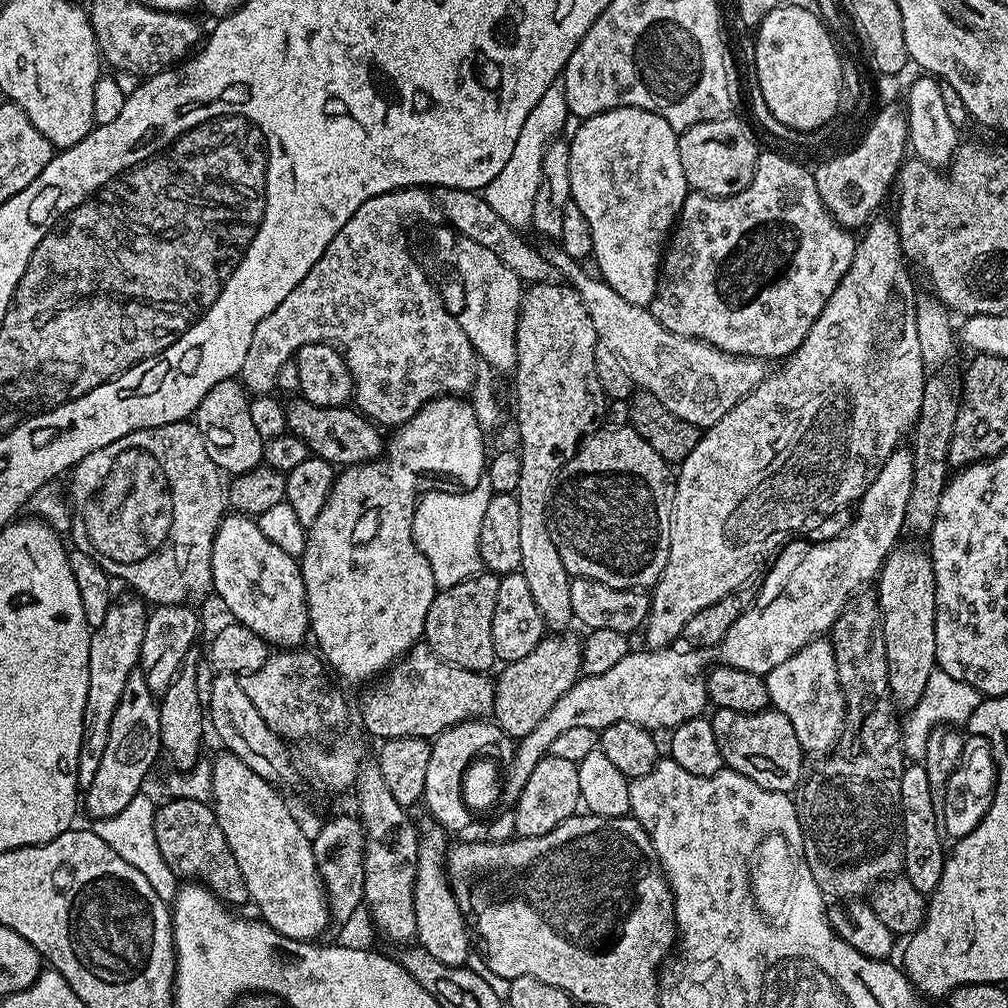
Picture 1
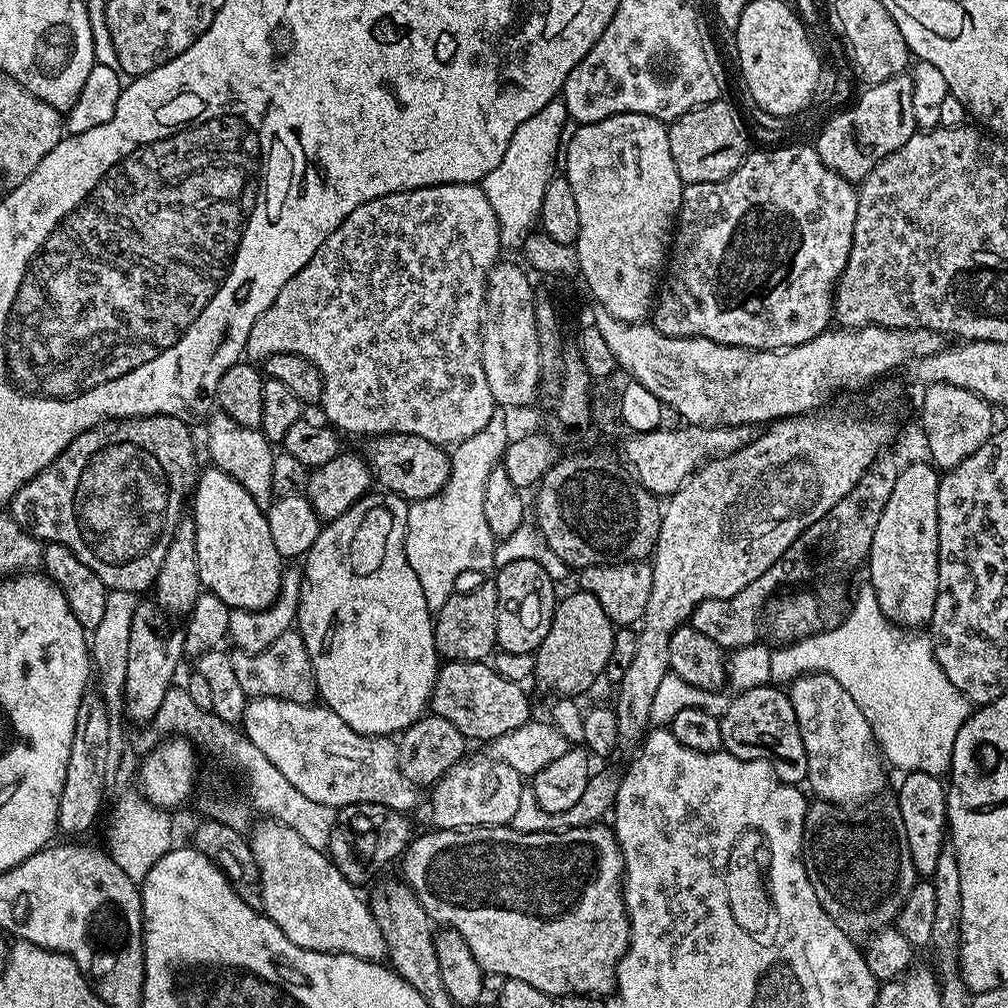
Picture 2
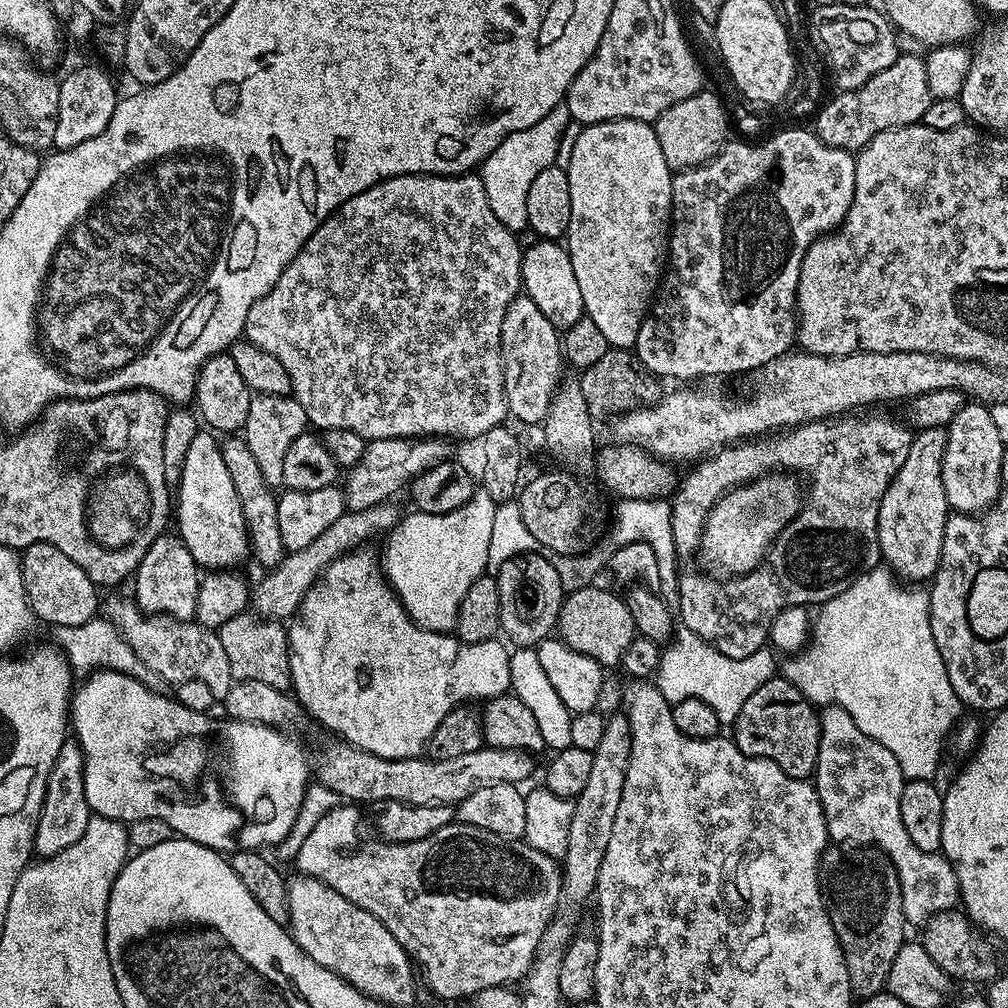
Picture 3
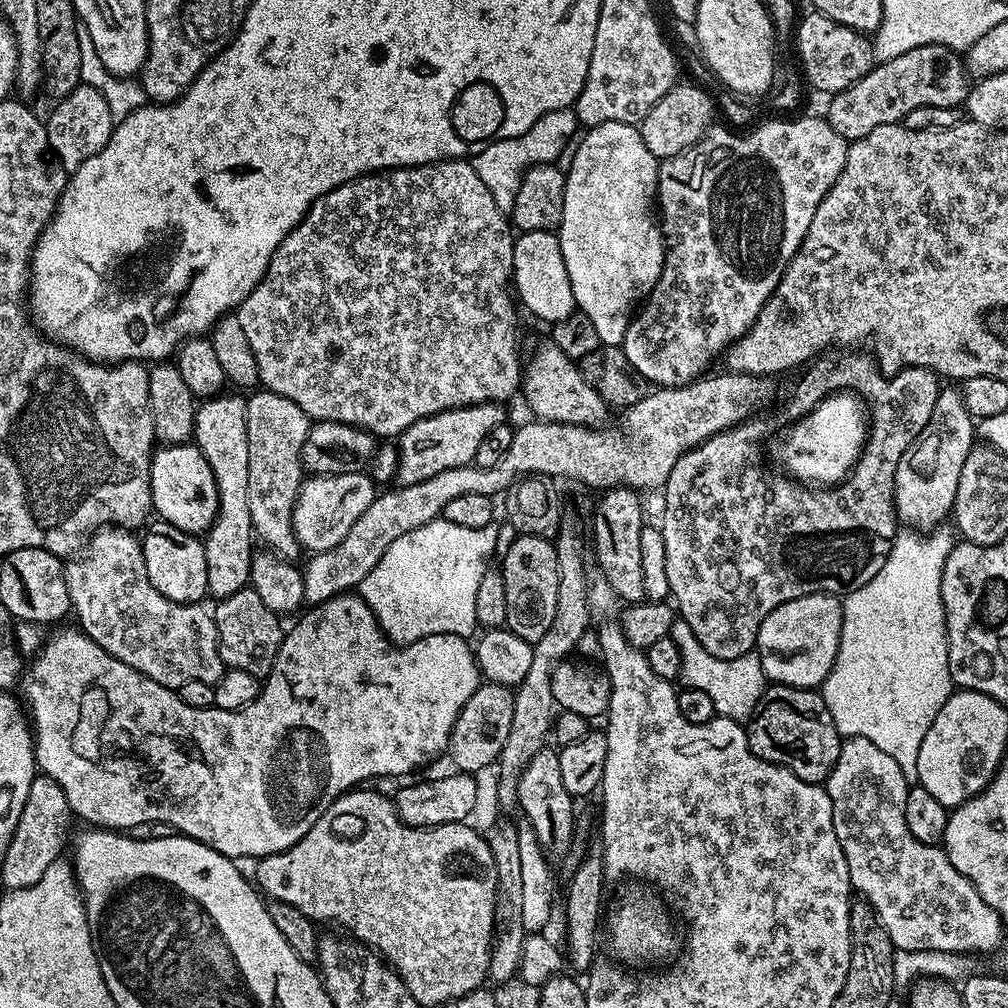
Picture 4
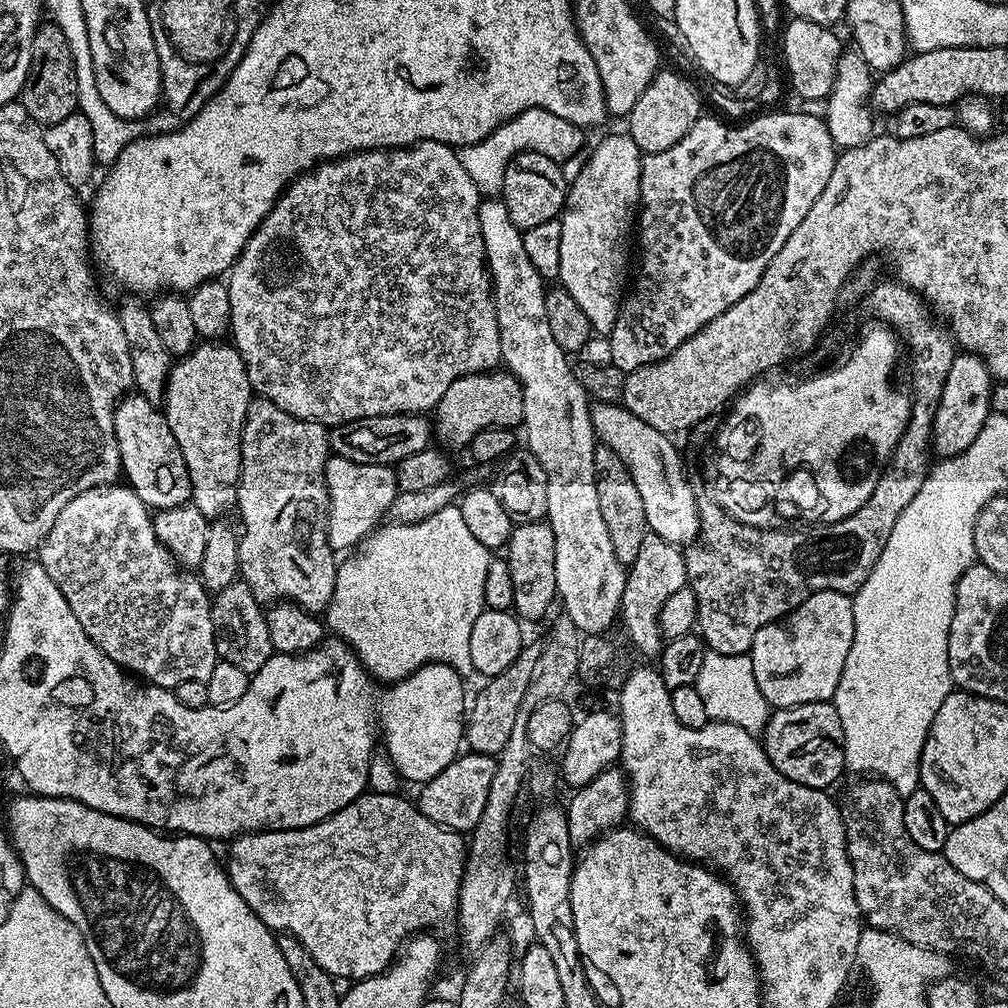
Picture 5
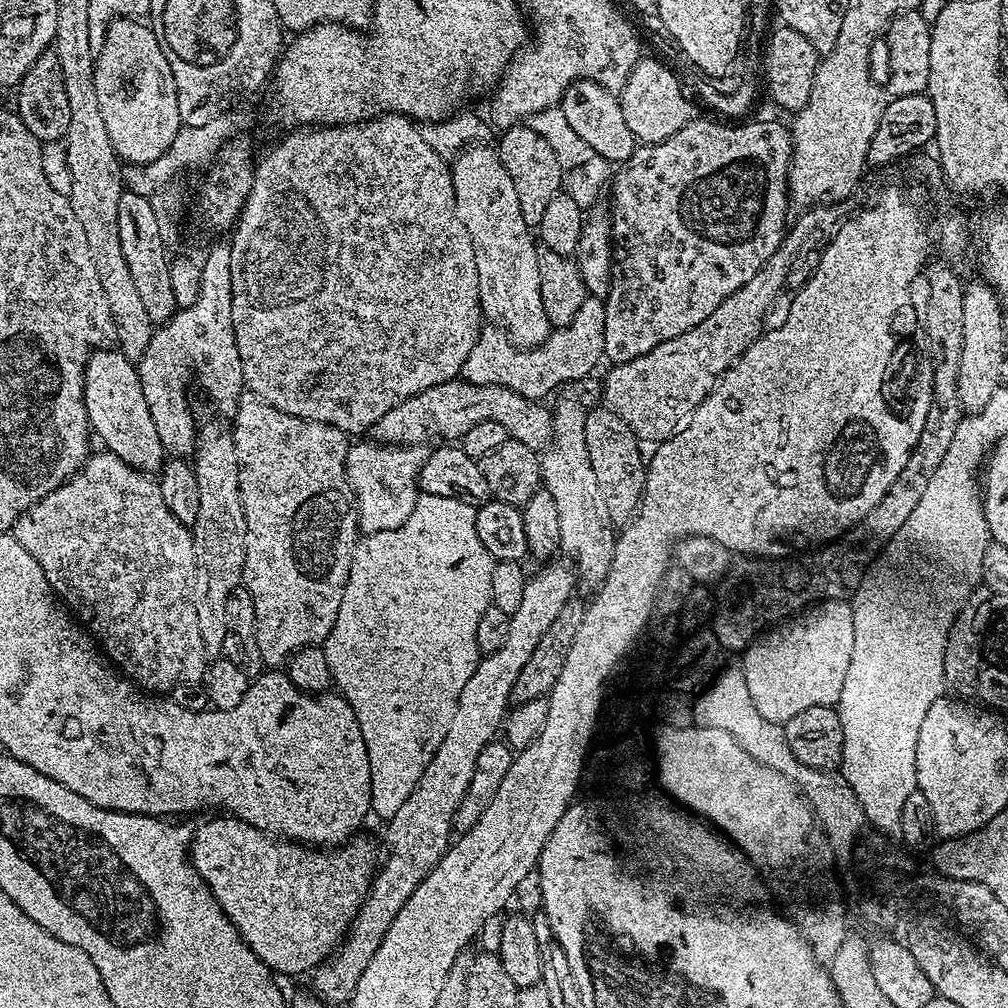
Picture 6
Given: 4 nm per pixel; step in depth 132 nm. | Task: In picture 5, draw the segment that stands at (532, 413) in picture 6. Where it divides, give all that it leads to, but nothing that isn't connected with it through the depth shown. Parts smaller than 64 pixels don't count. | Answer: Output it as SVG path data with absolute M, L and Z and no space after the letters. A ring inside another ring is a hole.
M405 414L402 416L367 416L364 420L355 420L345 424L331 425L328 433L328 446L331 455L350 458L350 462L363 464L387 464L395 466L406 454L418 454L418 450L429 447L434 440L434 428L429 417L424 414Z

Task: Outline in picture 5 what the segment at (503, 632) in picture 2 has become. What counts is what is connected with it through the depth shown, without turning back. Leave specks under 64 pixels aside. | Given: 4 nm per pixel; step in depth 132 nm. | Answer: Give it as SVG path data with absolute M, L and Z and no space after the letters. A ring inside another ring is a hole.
M546 522L517 523L506 545L510 578L514 581L512 608L521 621L540 620L557 603L556 571L554 570L554 530Z

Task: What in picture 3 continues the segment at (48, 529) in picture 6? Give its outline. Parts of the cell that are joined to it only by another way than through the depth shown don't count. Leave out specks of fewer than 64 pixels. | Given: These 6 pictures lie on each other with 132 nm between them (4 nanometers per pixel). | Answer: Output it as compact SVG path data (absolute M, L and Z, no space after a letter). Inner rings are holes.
M132 598L110 601L106 616L121 633L124 640L130 644L134 652L138 654L142 662L153 668L161 675L162 679L167 682L179 682L190 678L202 678L202 682L206 682L206 686L210 686L210 690L218 702L222 702L226 698L226 694L230 694L234 681L230 670L230 661L226 659L226 649L223 648L220 641L219 631L197 624L195 619L172 620L169 616L147 615L140 611L140 607Z

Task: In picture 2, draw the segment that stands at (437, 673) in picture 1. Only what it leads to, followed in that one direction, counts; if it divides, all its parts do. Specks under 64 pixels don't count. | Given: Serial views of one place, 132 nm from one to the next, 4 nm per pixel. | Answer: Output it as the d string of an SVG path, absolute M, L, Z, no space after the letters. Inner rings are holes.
M450 660L441 663L438 674L432 682L431 715L446 718L450 726L457 728L465 741L502 738L510 730L527 724L533 715L524 693L523 683L506 678L497 672L491 663L482 660Z

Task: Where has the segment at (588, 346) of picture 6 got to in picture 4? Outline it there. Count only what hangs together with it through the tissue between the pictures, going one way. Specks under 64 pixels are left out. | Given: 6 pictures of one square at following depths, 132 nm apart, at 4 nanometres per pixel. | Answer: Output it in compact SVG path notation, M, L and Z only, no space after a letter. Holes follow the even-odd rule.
M471 404L435 412L433 416L411 424L398 437L400 461L395 483L414 486L418 482L426 482L426 478L434 478L434 474L442 474L442 470L454 470L458 466L473 463L482 438L486 438L486 434L490 434L494 426L505 423L504 410L504 404Z

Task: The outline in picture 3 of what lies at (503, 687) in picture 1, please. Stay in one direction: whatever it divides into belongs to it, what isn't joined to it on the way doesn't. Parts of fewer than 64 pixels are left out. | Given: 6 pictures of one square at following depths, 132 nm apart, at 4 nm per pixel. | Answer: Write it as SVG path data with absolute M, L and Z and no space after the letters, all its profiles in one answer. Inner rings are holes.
M596 587L574 589L565 595L564 604L560 607L558 636L569 647L588 655L600 665L616 666L619 665L622 654L626 654L626 646L630 646L638 633L623 595L615 596L604 588Z

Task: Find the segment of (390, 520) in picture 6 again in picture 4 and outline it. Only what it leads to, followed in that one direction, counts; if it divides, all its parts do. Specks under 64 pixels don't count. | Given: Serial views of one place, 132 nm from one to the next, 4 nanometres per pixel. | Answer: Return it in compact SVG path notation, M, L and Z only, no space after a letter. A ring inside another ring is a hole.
M367 471L329 476L309 475L300 485L292 511L294 534L298 538L301 549L311 554L330 550L330 546L338 546L338 542L346 538L350 526L354 526L354 522L358 522L358 518L366 514L370 502L374 502L377 495L378 485Z

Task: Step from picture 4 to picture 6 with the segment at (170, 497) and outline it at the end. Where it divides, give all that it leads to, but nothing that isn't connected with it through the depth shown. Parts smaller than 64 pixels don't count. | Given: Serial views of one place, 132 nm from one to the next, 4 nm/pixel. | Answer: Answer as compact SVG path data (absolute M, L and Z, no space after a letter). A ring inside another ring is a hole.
M97 350L88 357L84 366L84 405L88 411L91 431L101 440L103 447L114 453L131 468L149 474L159 473L166 459L158 430L150 418L150 408L142 394L140 376L136 364L119 350Z

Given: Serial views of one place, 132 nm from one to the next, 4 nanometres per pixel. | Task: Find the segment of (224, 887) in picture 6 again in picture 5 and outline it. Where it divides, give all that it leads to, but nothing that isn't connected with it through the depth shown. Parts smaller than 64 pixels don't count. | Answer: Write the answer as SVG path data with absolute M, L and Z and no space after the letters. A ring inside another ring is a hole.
M368 790L357 800L351 800L346 806L337 808L334 814L323 817L314 825L300 829L254 831L240 834L231 841L231 844L232 849L228 852L228 864L226 860L226 875L228 881L234 886L234 890L238 890L238 894L242 894L246 906L250 906L252 913L267 928L271 928L273 933L287 934L298 938L298 942L302 942L302 946L306 946L306 950L310 950L310 958L314 958L314 962L318 962L318 966L322 966L322 970L326 970L332 977L339 978L341 981L343 981L342 979L348 980L347 982L365 980L378 975L379 972L385 972L389 964L396 959L405 941L425 930L436 930L432 928L446 923L448 919L452 920L457 915L460 884L463 881L466 863L465 837L450 828L443 828L430 822L430 818L423 816L411 799L403 800L400 794Z

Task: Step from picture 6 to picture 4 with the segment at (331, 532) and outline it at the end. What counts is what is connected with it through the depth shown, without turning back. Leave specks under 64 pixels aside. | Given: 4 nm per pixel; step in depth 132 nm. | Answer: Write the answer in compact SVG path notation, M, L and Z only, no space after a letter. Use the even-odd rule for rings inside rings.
M256 390L247 397L248 402L248 441L250 442L250 518L255 539L260 540L265 549L271 550L285 562L295 561L302 549L294 534L292 511L298 498L300 485L306 479L302 462L302 442L306 442L306 434L310 417L290 398L282 398L267 390Z

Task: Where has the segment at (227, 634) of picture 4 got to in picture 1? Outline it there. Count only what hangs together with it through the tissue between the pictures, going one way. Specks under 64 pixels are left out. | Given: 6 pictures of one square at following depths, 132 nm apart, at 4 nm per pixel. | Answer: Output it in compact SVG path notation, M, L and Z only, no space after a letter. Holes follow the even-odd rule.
M308 646L273 651L258 670L239 677L242 691L254 702L258 714L262 714L262 722L288 742L338 727L348 710L343 694L328 677L325 661L313 649L312 652Z

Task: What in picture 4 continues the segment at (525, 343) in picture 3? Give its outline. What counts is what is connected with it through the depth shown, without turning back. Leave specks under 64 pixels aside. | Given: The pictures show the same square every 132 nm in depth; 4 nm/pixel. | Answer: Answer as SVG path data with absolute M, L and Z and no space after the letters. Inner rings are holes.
M544 342L544 345L537 350L532 356L532 361L527 361L526 367L522 372L522 397L528 403L528 408L533 412L535 419L540 422L550 424L583 424L585 426L600 426L605 423L604 420L610 413L610 405L598 394L598 390L594 390L594 386L590 386L590 382L586 382L586 378L582 378L577 361L572 360L566 354L562 354L562 350L558 350L558 346L554 346L551 342Z

